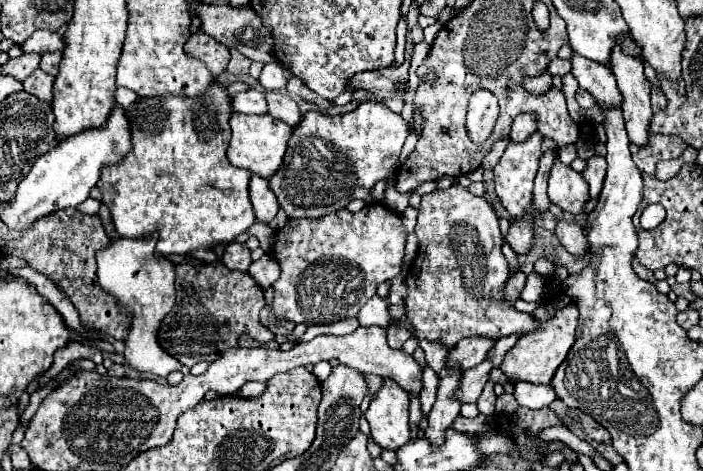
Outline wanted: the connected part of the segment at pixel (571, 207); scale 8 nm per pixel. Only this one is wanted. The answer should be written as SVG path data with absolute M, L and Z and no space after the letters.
M555 161L549 175L549 199L565 213L583 215L585 203L589 201L589 185L581 173Z

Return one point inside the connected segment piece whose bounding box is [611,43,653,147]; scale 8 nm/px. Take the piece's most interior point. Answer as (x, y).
(637, 111)

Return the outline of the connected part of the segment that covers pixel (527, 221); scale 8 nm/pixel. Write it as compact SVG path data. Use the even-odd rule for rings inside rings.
M519 217L515 223L511 223L509 227L509 235L507 235L507 243L511 245L511 249L517 255L525 255L531 249L531 239L533 239L533 227L531 223L535 221L535 217Z

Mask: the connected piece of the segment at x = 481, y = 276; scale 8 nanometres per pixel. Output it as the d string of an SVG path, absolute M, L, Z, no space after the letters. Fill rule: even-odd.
M451 185L449 189L437 189L429 195L423 195L415 233L419 237L419 253L413 261L413 269L405 279L405 307L407 319L413 325L417 339L443 341L447 347L453 347L457 345L457 341L465 337L501 339L511 333L529 333L539 327L539 321L535 321L529 313L517 311L513 305L505 301L503 287L509 279L507 259L501 253L501 245L505 241L499 231L499 219L493 207L483 197L471 195L461 185Z

